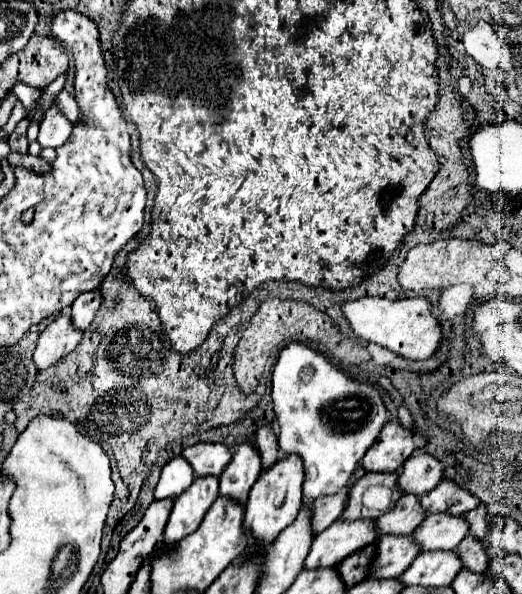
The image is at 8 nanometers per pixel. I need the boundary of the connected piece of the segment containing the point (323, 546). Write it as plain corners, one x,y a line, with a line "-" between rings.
336,519
328,529
314,535
304,567
316,569
338,565
340,561
350,557
350,553
364,549
376,539
378,531
374,519
356,519
356,521

